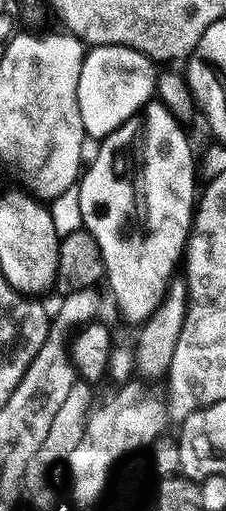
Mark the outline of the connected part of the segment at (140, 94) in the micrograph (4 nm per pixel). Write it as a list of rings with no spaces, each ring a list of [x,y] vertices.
[[[122,45],[91,47],[85,53],[76,89],[85,135],[101,140],[139,113],[155,95],[157,75],[152,59],[136,49]]]

